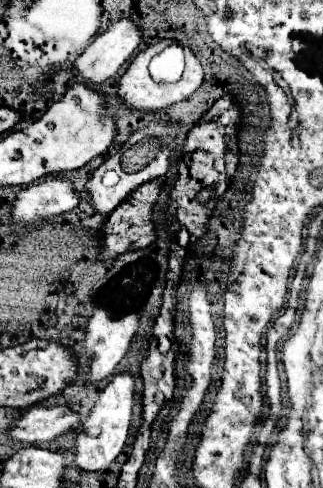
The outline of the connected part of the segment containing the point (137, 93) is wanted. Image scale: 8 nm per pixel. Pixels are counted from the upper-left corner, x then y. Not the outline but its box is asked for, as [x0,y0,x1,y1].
[116,41,204,113]

